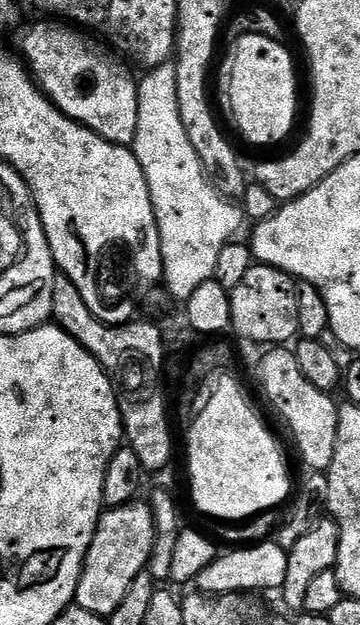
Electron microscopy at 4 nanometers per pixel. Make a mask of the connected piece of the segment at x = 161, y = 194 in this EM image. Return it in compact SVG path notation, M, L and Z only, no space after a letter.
M175 65L157 66L145 74L148 75L138 82L138 132L130 149L142 164L154 204L164 261L163 285L175 301L177 298L184 304L201 284L213 281L222 248L239 235L236 233L246 219L233 199L224 197L208 183L198 152L194 152L194 144L190 144L190 136L182 128Z

